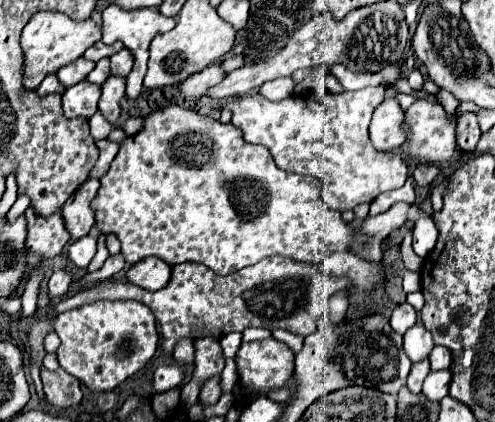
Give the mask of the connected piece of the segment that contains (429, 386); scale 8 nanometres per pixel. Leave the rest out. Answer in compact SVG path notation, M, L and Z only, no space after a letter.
M449 370L429 372L429 376L423 382L423 394L427 396L427 400L441 400L443 396L449 394L449 384L451 384Z

